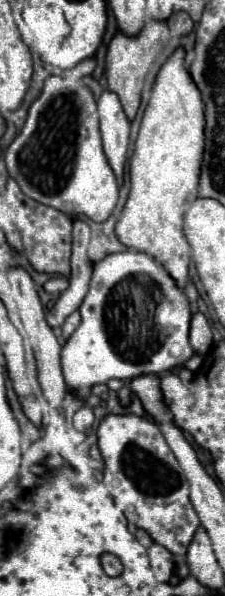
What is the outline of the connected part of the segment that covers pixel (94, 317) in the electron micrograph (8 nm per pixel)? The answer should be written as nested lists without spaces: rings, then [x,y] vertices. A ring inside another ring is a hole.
[[[129,249],[123,253],[107,255],[103,261],[95,263],[89,293],[79,311],[81,325],[63,345],[61,369],[69,391],[73,391],[83,401],[91,393],[91,387],[97,383],[107,383],[109,379],[133,379],[147,373],[163,373],[183,365],[195,353],[189,345],[189,301],[185,293],[177,287],[177,283],[171,279],[171,275],[165,271],[165,267],[145,253]],[[157,311],[161,311],[161,317],[165,313],[173,315],[173,325],[163,325],[163,319],[157,319]]]

